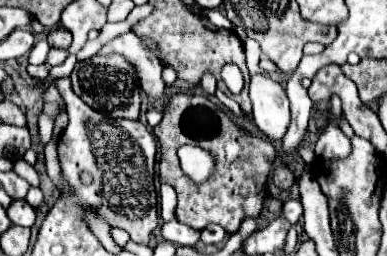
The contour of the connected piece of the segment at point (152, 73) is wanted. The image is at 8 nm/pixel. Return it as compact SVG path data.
M133 32L123 34L123 36L111 40L109 44L105 44L99 54L115 54L115 52L125 56L127 62L137 68L139 84L141 84L141 88L145 90L147 96L153 96L153 98L159 98L159 100L165 98L165 82L161 78L163 64L141 42L141 38L137 38Z

